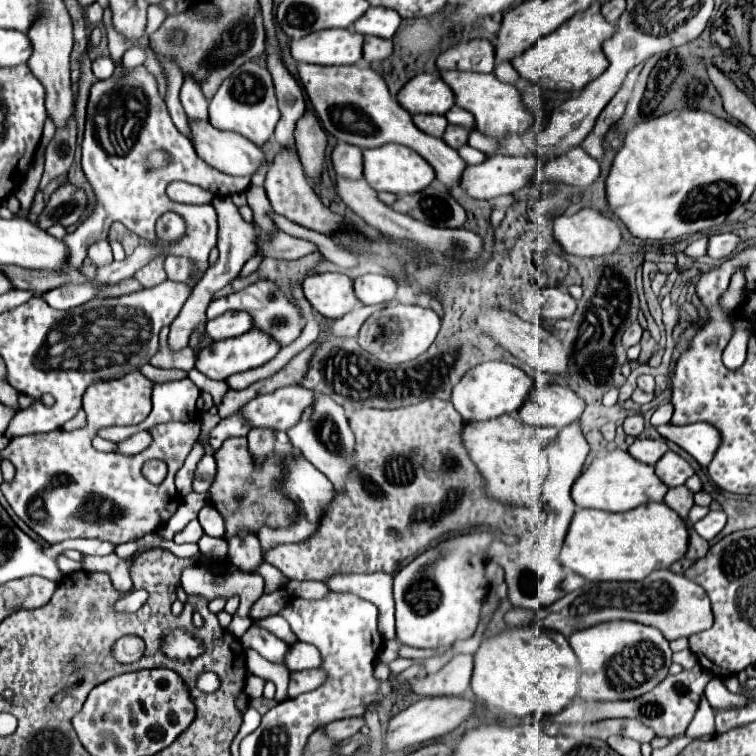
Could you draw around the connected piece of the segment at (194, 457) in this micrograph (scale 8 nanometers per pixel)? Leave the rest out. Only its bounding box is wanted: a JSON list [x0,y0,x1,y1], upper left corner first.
[175,441,204,496]

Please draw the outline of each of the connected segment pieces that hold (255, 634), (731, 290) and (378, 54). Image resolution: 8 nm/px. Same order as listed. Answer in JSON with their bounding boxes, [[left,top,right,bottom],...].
[[240,626,288,664],[720,272,746,312],[364,36,392,62]]

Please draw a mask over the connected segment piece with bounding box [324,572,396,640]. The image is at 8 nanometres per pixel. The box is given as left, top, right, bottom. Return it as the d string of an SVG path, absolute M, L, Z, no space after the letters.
M386 572L374 574L334 574L324 580L330 590L360 594L360 598L370 600L378 606L380 618L378 628L386 640L396 638L394 624L394 596L392 596L392 576Z

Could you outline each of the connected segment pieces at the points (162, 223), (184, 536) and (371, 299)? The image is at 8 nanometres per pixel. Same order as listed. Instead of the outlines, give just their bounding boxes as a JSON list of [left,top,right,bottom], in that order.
[[156,212,184,242],[174,520,204,544],[354,274,398,304]]

